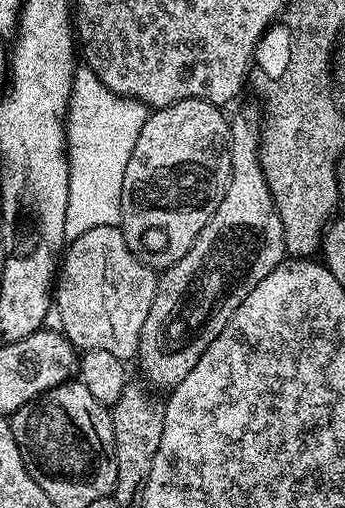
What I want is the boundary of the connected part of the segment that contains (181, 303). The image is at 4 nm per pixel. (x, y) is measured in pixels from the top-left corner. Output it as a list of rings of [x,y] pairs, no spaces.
[[[257,108],[242,109],[235,117],[229,118],[228,124],[230,126],[228,138],[230,182],[224,191],[224,199],[220,199],[220,207],[216,207],[212,219],[204,227],[204,231],[200,231],[200,235],[194,240],[192,247],[188,247],[185,255],[172,267],[161,270],[156,295],[148,311],[148,319],[144,319],[144,327],[140,331],[136,362],[138,361],[143,375],[147,377],[145,380],[155,390],[169,391],[182,382],[184,375],[188,375],[188,371],[196,367],[196,359],[204,355],[212,339],[216,339],[216,335],[224,331],[236,307],[244,303],[248,291],[252,291],[252,287],[256,287],[256,283],[260,283],[264,275],[268,275],[276,266],[282,264],[287,256],[284,227],[280,223],[280,215],[268,191],[264,171],[258,162],[259,110]]]

